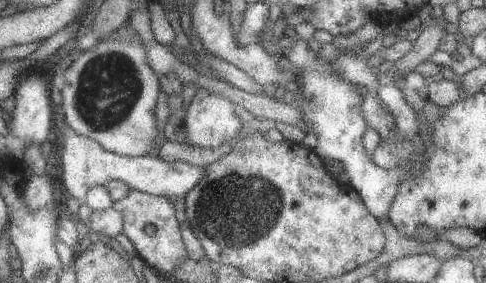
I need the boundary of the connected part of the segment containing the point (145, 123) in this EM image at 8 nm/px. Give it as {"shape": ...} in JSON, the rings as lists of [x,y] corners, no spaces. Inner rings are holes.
{"shape":[[[128,19],[124,26],[102,38],[92,49],[80,52],[64,71],[64,85],[60,90],[64,119],[75,134],[93,139],[107,152],[121,156],[156,155],[154,140],[158,129],[154,108],[161,88],[159,77],[147,62],[147,49]]]}

